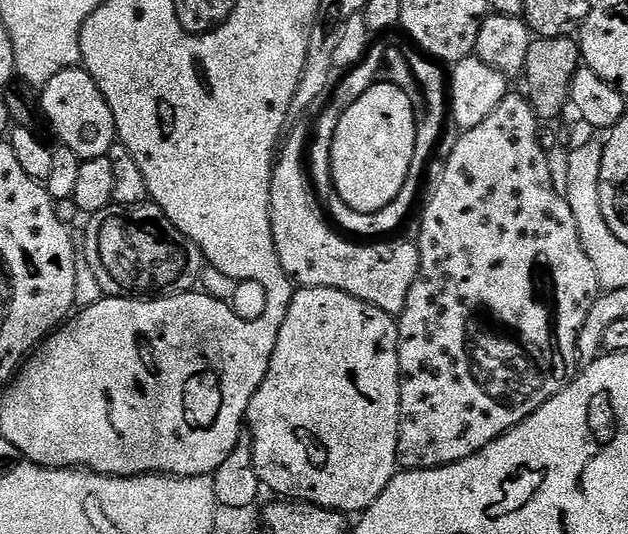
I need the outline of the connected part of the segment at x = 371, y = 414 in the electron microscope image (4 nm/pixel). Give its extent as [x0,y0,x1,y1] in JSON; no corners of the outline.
[246,286,402,515]

